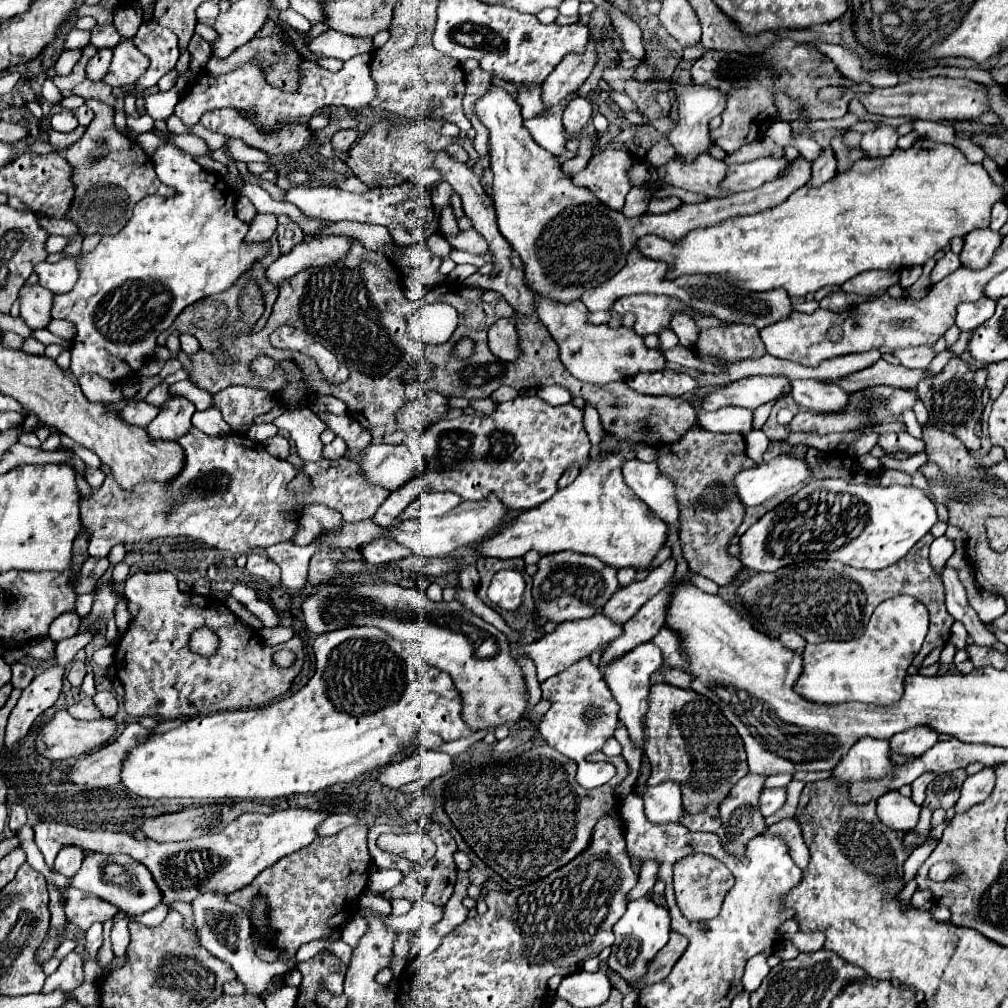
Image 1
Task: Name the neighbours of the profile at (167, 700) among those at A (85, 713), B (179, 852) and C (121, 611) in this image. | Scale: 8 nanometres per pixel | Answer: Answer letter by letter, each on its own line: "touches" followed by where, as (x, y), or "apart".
A: apart
B: apart
C: touches (128, 626)

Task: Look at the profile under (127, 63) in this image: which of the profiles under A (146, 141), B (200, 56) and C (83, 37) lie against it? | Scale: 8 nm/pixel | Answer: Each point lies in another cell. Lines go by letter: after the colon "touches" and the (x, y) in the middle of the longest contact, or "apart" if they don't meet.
A: apart
B: apart
C: apart

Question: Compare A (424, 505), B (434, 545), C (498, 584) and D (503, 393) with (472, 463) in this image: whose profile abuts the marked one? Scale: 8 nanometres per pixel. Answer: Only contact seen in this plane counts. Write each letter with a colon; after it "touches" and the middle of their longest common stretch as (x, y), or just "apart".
A: touches (408, 505)
B: touches (487, 497)
C: apart
D: touches (509, 399)

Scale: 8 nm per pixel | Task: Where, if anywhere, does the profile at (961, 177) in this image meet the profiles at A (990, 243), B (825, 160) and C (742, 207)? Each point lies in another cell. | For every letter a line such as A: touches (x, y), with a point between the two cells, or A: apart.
A: touches (975, 229)
B: touches (823, 183)
C: touches (718, 222)

